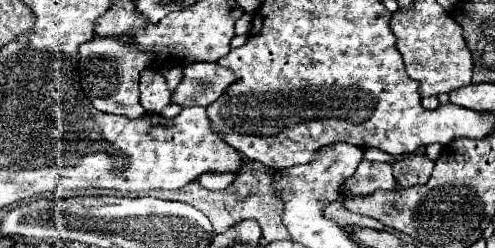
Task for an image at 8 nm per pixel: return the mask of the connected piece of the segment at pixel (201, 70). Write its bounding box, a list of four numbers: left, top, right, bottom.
[171,62,233,106]

